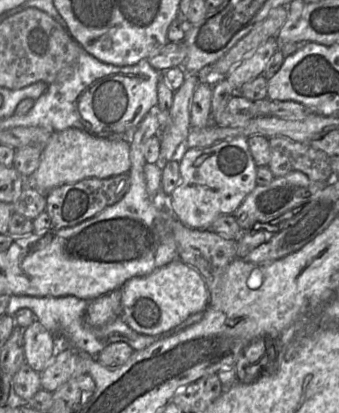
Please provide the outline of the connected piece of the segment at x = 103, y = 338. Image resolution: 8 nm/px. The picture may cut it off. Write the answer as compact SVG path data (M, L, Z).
M12 295L6 309L6 314L14 316L21 308L29 308L36 315L36 319L55 337L62 337L67 342L69 348L77 349L89 353L92 356L97 355L108 345L115 342L125 342L129 344L134 351L142 350L149 345L171 337L181 332L185 328L199 322L203 318L204 312L199 312L191 315L179 325L171 328L168 331L157 335L145 335L134 331L125 321L123 317L118 317L113 322L100 327L91 327L84 321L84 315L88 306L89 300L84 300L76 296L62 297L38 297L28 295Z

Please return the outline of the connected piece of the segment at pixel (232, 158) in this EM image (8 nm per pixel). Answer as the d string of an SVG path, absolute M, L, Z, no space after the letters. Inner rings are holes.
M244 136L225 139L205 148L189 148L179 169L180 184L171 194L172 209L184 225L193 229L210 230L218 216L233 215L257 185L257 166Z

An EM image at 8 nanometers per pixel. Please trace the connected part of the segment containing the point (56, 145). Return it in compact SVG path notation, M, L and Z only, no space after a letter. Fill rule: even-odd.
M77 128L52 133L40 156L36 171L25 178L27 186L47 194L53 188L85 178L109 178L128 173L131 168L129 134L99 137Z

